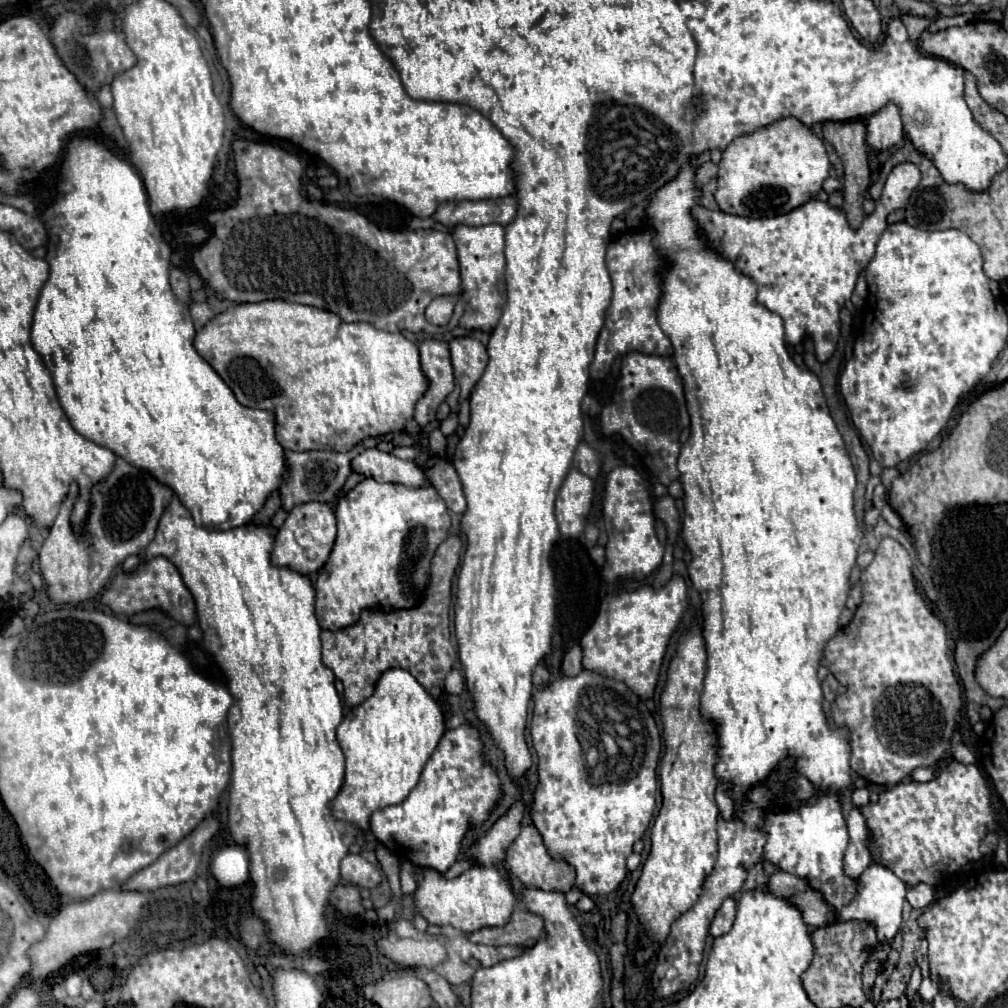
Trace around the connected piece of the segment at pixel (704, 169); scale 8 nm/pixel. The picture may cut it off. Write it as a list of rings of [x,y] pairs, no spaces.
[[[712,162],[702,164],[702,166],[696,170],[696,174],[694,174],[694,184],[696,184],[696,186],[708,184],[712,178],[716,178],[716,172],[718,172],[718,166],[716,166],[716,164],[712,164]]]

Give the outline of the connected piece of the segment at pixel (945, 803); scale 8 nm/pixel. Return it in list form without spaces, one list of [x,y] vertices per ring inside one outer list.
[[[950,762],[932,782],[918,784],[918,782],[900,782],[890,790],[882,792],[876,804],[864,806],[866,828],[870,830],[870,852],[874,858],[890,868],[906,886],[916,886],[920,882],[926,884],[940,884],[946,876],[958,872],[970,860],[980,860],[982,856],[990,854],[996,848],[998,834],[996,834],[996,816],[990,808],[990,790],[978,766]]]

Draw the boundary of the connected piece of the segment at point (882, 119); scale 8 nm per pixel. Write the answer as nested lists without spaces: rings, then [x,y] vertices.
[[[894,104],[884,106],[878,114],[866,120],[866,144],[872,150],[892,148],[900,144],[902,138],[902,120]]]

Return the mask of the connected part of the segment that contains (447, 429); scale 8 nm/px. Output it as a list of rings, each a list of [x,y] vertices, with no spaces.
[[[451,412],[450,415],[440,422],[439,429],[447,437],[455,432],[458,427],[458,414]]]

